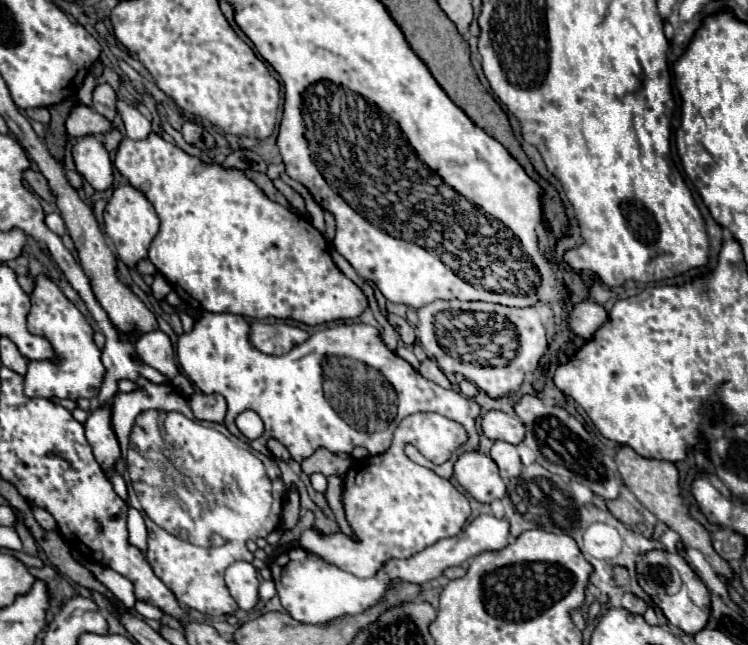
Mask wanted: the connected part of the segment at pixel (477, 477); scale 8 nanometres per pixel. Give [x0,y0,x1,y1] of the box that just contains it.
[454,452,506,504]

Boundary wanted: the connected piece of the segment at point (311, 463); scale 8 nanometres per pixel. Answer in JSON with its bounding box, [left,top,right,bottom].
[302,448,350,476]

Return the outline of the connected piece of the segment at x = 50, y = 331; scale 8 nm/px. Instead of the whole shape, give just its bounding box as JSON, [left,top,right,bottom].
[26,276,104,398]

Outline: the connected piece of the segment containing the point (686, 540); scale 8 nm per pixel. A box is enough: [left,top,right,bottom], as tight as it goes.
[614,446,732,578]

